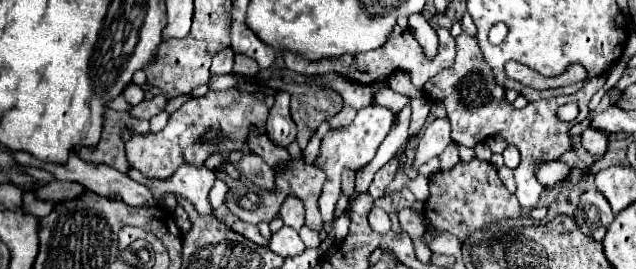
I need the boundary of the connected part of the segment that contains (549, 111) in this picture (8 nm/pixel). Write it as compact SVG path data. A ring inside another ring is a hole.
M466 33L456 37L456 47L458 55L452 67L444 69L442 73L434 75L426 85L424 85L424 97L430 97L430 101L440 101L448 109L448 119L451 124L451 138L454 143L464 145L464 147L474 147L476 143L484 141L486 137L492 135L502 135L510 145L516 145L522 155L522 163L518 165L518 171L514 171L516 179L516 197L524 209L534 209L540 203L540 195L544 187L538 183L534 177L534 165L538 161L554 161L558 159L564 151L570 149L570 137L568 129L572 123L564 123L558 119L558 107L566 103L576 103L580 107L578 117L574 123L580 123L588 115L588 103L592 95L604 87L606 77L594 77L584 83L584 87L566 97L552 97L552 99L542 99L528 103L524 109L514 109L506 99L504 99L504 89L494 81L492 69L486 65L482 59L482 51L478 47L478 41Z

